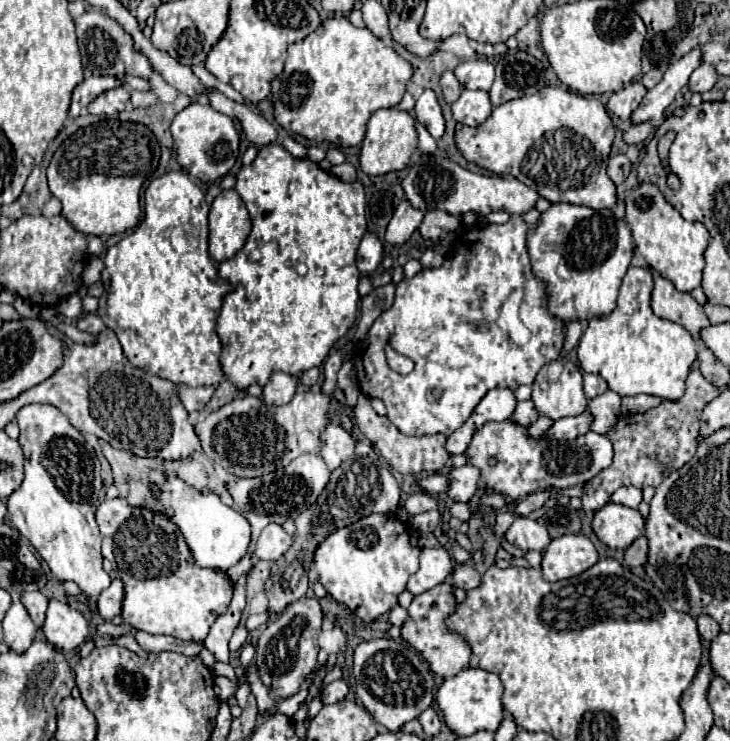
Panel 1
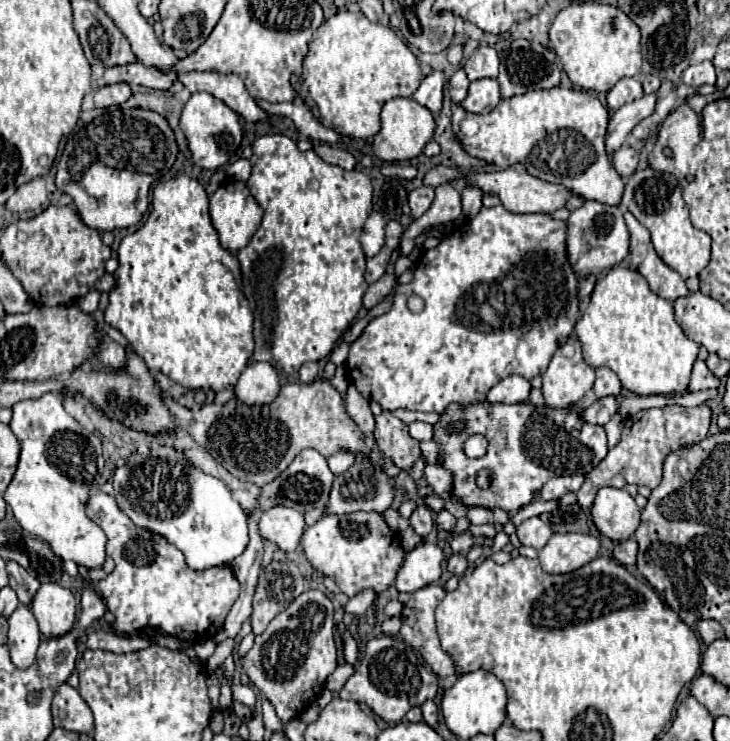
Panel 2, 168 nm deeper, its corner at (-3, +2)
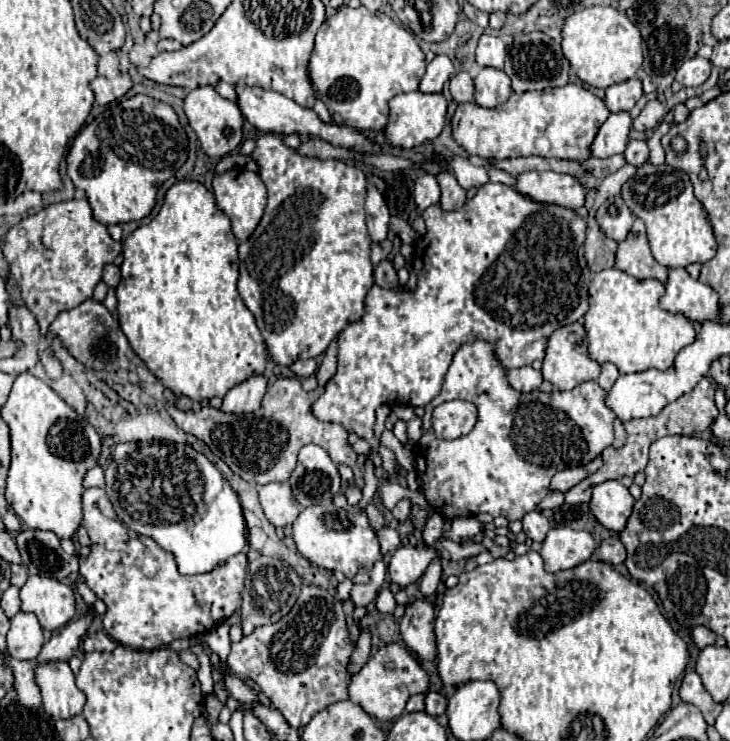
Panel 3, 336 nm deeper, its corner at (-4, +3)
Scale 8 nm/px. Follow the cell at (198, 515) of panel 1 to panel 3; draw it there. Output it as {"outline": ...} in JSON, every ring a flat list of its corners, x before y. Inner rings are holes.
{"outline":[[167,440,119,444,105,470,105,480,105,492,121,522,171,552,181,574,211,572,247,544,235,490,205,454,187,444]]}

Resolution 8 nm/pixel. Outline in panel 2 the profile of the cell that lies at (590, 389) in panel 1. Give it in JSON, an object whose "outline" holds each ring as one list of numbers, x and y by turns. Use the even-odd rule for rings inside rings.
{"outline":[[608,367,596,369,596,383,594,383,594,393,596,397,602,395,618,395,622,391,622,383,616,377,616,373]]}

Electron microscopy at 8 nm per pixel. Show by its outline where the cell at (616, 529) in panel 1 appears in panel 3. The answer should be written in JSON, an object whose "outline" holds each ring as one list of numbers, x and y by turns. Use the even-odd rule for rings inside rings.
{"outline":[[607,480,593,488,591,512,595,514,597,522,603,524,607,530,621,532,627,524,627,518,631,516,633,504,633,496,617,480]]}

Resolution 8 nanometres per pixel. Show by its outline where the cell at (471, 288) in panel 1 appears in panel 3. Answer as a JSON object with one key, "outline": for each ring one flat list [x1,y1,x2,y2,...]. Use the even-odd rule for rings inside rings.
{"outline":[[487,182,459,212,445,212,435,204,423,210,421,216,427,224,427,234,419,240,413,260,417,288,385,290,373,286,369,290,363,318,339,334,337,374,327,382,325,392,313,404,313,414,319,420,337,422,361,438,371,438,375,408,383,402,427,406,427,402,439,394,459,346,483,340,493,344,503,370,529,366,543,358,547,338,559,326,567,326,587,312,589,268,583,258,587,224,573,210,555,204,539,204,515,192,511,186]]}

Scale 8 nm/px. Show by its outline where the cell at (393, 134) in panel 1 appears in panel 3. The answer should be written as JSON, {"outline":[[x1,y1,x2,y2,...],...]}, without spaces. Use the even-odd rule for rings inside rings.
{"outline":[[407,92,397,94,389,100,389,124,385,128,387,144,395,148,415,148,427,140,433,140,441,134,445,124,447,102,443,94,423,94,423,92]]}

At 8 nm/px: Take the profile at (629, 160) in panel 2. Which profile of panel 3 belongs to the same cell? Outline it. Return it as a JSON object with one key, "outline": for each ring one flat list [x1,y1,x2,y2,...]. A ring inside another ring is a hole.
{"outline":[[631,140,627,144,627,150,625,150,625,162,627,164,633,164,633,166,641,166,645,164,649,158,649,148,645,142,641,140]]}

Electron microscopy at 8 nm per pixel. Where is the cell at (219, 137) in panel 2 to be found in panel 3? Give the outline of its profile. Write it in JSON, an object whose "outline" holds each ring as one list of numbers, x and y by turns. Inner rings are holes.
{"outline":[[199,86,185,96,185,114,189,118,189,126,197,134,201,148,211,158,223,158,235,152,243,138,243,116,235,102,219,96,211,86]]}

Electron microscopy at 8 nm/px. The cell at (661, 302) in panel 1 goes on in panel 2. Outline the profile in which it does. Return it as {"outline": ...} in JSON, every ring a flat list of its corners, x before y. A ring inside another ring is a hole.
{"outline":[[628,211,624,213,624,219,630,231,630,253,624,259,624,265,638,271,648,281,650,289,668,301,678,299,678,295,688,295,684,279,656,255,648,229]]}

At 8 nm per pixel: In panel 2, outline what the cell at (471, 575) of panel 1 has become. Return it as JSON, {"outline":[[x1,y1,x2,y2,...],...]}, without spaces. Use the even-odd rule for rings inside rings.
{"outline":[[452,553,452,555,448,557,448,571,450,571,452,575,460,577,460,575,466,571,466,567,468,567,468,561,466,561,466,557,464,557,462,553]]}

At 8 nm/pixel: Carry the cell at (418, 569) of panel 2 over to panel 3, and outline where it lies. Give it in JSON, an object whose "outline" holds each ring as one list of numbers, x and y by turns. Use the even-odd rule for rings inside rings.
{"outline":[[399,546,391,556,389,568,387,568,391,580,401,588,407,588,409,584,417,582,425,574,433,556,435,556,435,548,431,546,421,546,421,548]]}

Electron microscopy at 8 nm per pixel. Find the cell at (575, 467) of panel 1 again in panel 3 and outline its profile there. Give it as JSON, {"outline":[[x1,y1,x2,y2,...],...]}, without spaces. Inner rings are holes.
{"outline":[[487,342,465,344,453,356,449,372,443,382,443,390,437,398,433,398,425,406,423,416,423,436,415,444,415,466,417,474,423,480,423,494,427,502,435,508,437,514,447,516,449,520,459,516,477,516,487,512,491,516,505,516,511,520,521,520,527,512,535,510,539,500,549,494,549,482,553,474,565,468,585,466,613,442,613,420,615,414,603,402,605,390,599,388,597,382,583,382,573,390,553,390,551,394,533,390,529,394,521,394,507,384,505,370,493,354,493,346],[449,400,467,400,473,402,479,410,479,418,475,428,457,440,439,440,431,426,431,412,441,402]]}

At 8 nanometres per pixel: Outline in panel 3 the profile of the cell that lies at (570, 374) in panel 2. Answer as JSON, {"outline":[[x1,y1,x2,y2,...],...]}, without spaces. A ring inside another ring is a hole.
{"outline":[[575,322,575,324,569,324,569,326,561,326,559,330,555,330,549,336,549,344,547,344,547,350,545,350,541,374,557,390,573,390,575,386,579,386,583,382,597,380,599,370,601,370,601,366,587,358,587,344,585,344,583,324]]}

